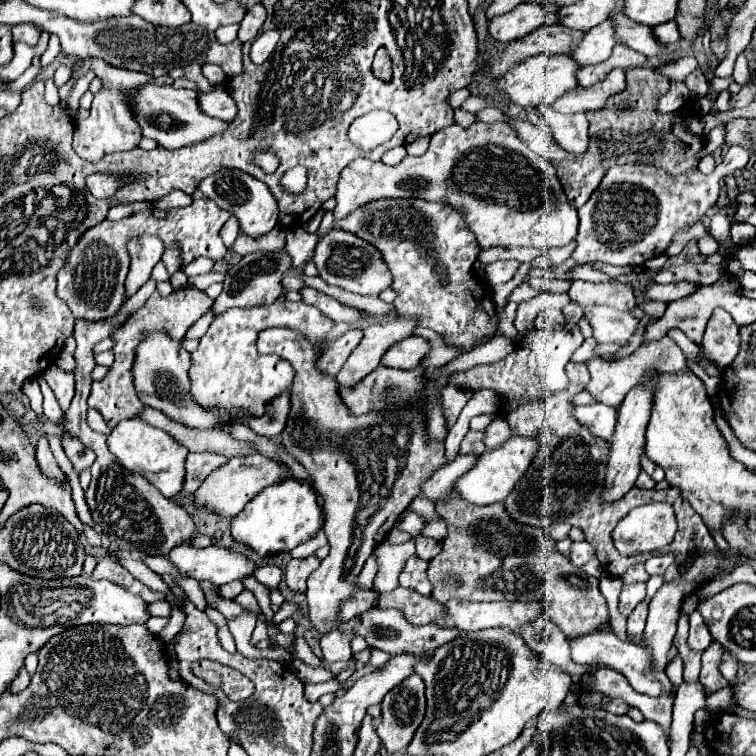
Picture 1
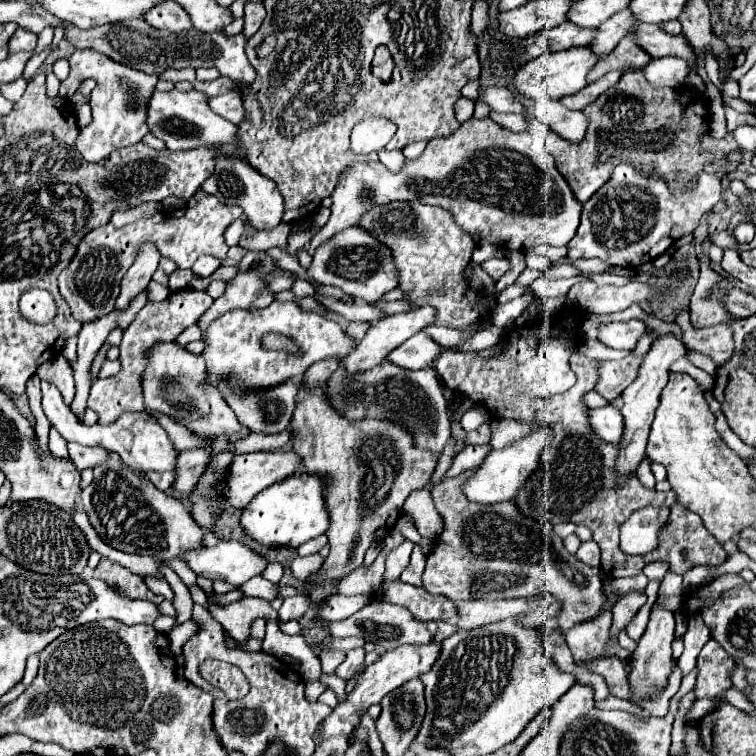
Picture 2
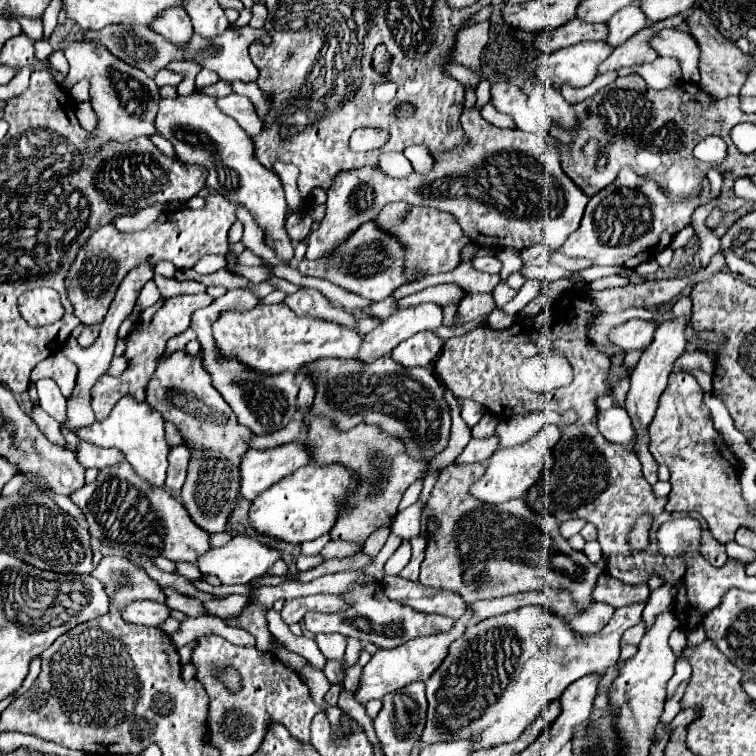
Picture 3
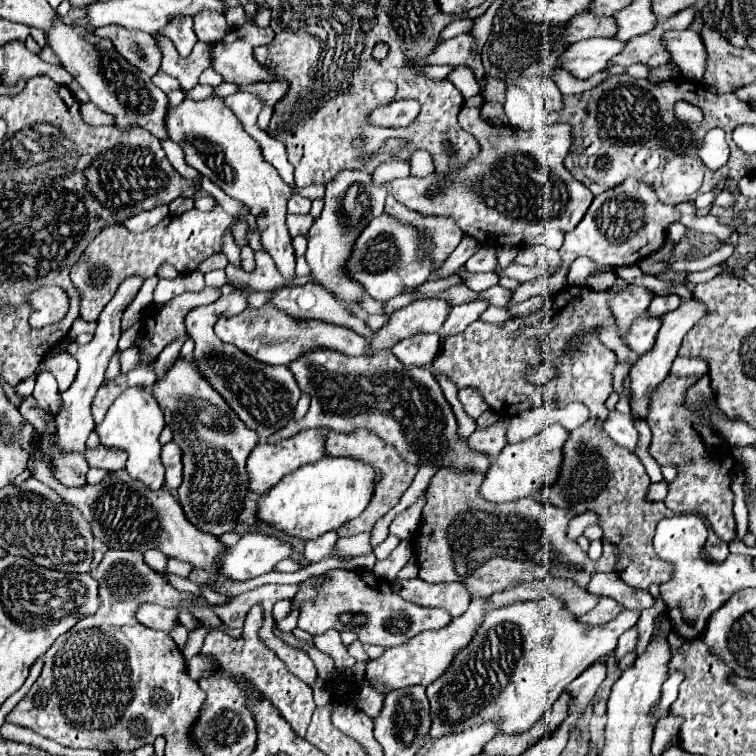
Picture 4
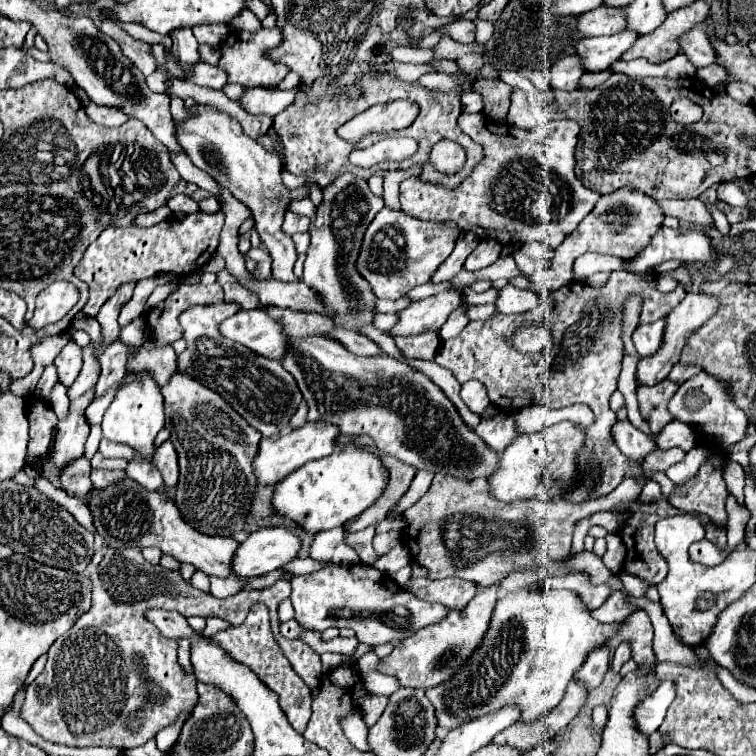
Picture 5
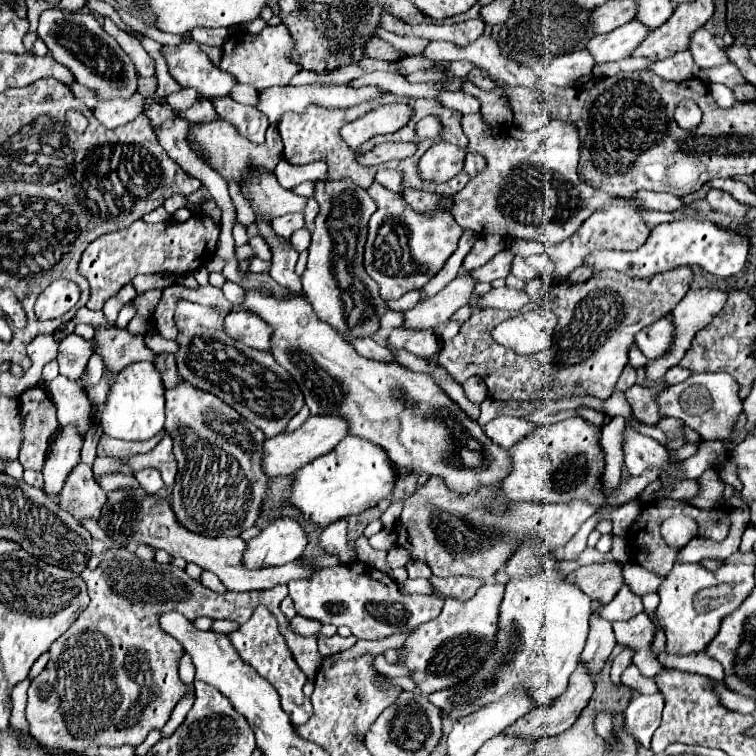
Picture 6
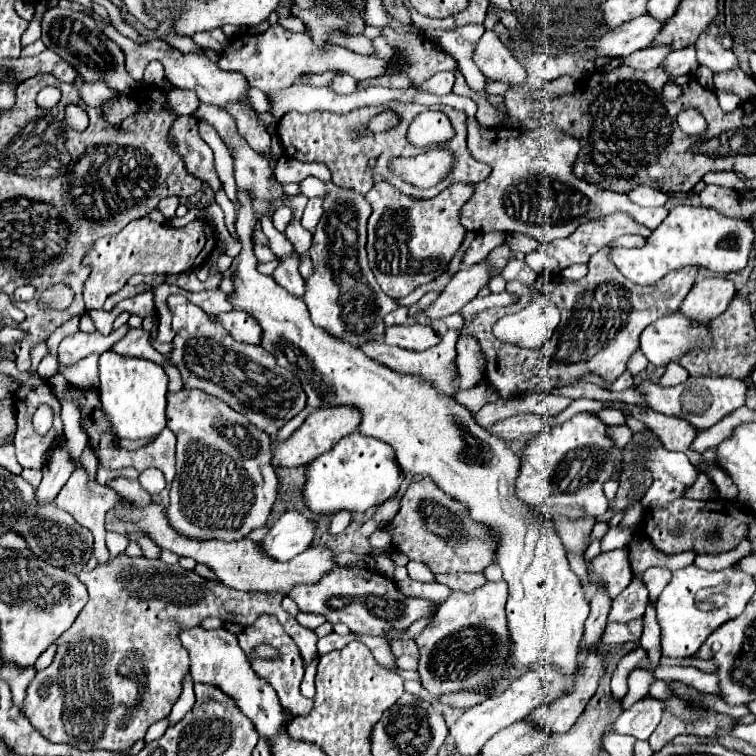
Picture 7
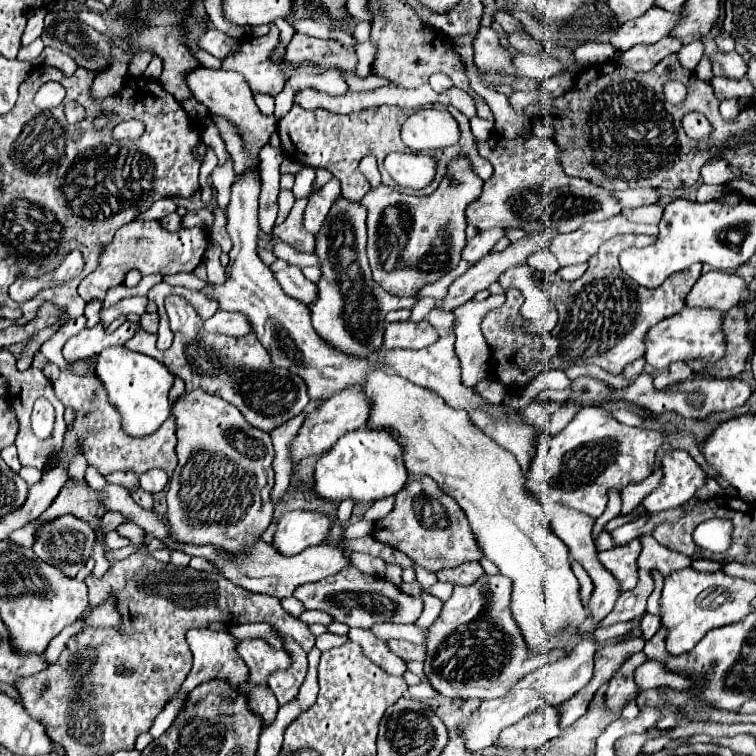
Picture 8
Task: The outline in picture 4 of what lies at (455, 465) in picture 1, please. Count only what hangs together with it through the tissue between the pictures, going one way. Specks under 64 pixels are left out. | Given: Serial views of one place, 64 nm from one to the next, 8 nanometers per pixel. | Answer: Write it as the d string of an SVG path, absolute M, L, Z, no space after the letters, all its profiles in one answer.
M500 418L498 422L494 422L492 426L486 426L486 428L478 428L470 434L468 442L470 442L470 448L474 450L480 450L488 456L496 456L500 454L500 450L508 444L506 438L504 438L504 422L508 422L508 418Z

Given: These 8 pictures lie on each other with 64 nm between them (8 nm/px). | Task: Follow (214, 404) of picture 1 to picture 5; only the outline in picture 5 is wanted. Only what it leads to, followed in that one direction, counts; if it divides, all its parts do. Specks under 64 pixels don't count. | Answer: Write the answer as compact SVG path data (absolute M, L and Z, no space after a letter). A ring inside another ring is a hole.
M260 308L236 312L220 324L220 332L230 340L248 346L260 356L282 360L286 354L288 344L282 334L282 326L268 318ZM334 328L332 338L336 338L338 342L342 342L352 354L356 356L380 356L380 348L376 342L372 342L368 336L360 334L360 332L352 332L352 330L342 330L342 328Z

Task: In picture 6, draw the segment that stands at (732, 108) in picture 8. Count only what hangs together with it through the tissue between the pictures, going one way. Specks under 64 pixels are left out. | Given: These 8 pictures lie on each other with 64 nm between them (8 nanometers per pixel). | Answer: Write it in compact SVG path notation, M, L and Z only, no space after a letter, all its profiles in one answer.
M712 84L712 86L710 86L710 92L712 92L712 96L716 98L716 102L718 102L720 106L724 106L724 108L736 104L736 96L734 96L734 92L732 92L730 88L722 86L722 84Z

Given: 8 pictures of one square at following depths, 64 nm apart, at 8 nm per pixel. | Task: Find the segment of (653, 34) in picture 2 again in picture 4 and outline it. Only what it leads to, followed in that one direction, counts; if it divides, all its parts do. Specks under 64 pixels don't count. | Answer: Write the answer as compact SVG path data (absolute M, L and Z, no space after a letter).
M696 28L680 30L680 32L668 32L664 34L664 44L668 52L672 54L674 64L678 64L688 80L702 80L704 66L708 60L708 52L704 46L704 40L700 38L700 32Z

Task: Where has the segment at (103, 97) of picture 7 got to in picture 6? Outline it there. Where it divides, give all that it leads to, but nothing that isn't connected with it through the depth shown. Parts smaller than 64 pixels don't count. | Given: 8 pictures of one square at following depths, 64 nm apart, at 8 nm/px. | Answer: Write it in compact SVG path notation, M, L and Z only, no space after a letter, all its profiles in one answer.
M74 82L74 84L70 86L70 90L72 90L72 94L74 94L76 98L80 98L88 108L94 108L94 106L100 102L100 98L96 98L96 94L92 94L86 86L80 86L78 82Z

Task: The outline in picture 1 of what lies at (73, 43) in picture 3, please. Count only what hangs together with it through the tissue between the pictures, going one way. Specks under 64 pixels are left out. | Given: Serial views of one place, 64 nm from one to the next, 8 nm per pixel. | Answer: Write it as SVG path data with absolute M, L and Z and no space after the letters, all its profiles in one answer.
M86 58L86 60L78 60L72 76L80 76L86 72L94 72L96 78L102 80L102 90L94 94L94 102L90 108L90 116L84 122L76 124L76 132L74 132L74 152L88 160L88 162L98 162L102 156L110 154L110 152L118 152L118 150L132 150L138 146L142 134L140 134L140 124L134 118L134 110L130 106L130 98L132 94L148 84L154 82L152 76L144 74L144 72L130 72L124 68L116 68L104 60L96 60L96 58Z

